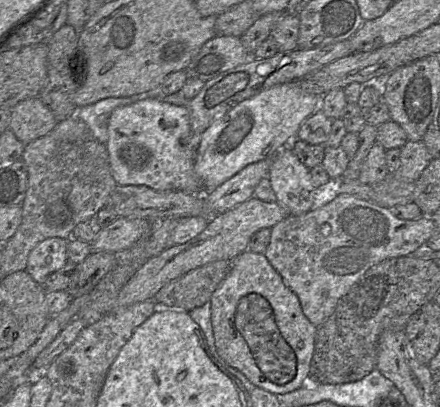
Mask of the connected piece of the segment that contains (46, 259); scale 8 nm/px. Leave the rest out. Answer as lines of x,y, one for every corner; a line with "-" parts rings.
48,238
29,254
25,271
40,285
49,275
63,268
67,262
67,242
62,238

